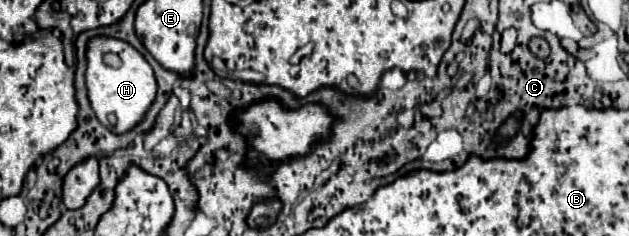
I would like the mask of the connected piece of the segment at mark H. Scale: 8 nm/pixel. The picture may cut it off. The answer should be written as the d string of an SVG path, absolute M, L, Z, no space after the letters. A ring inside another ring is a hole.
M96 36L88 40L86 46L86 88L88 88L88 100L92 104L92 110L96 112L98 120L108 126L112 132L122 134L130 130L136 122L142 120L148 106L152 104L156 96L156 78L150 68L150 64L144 60L144 56L132 48L128 42L118 38L106 38ZM104 56L119 56L121 65L112 67L104 63Z

